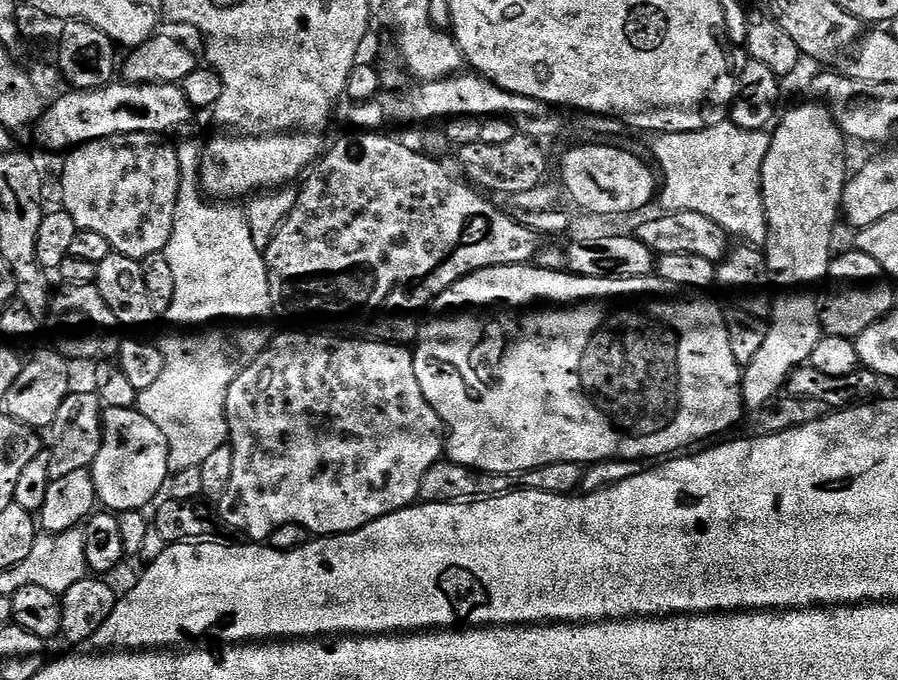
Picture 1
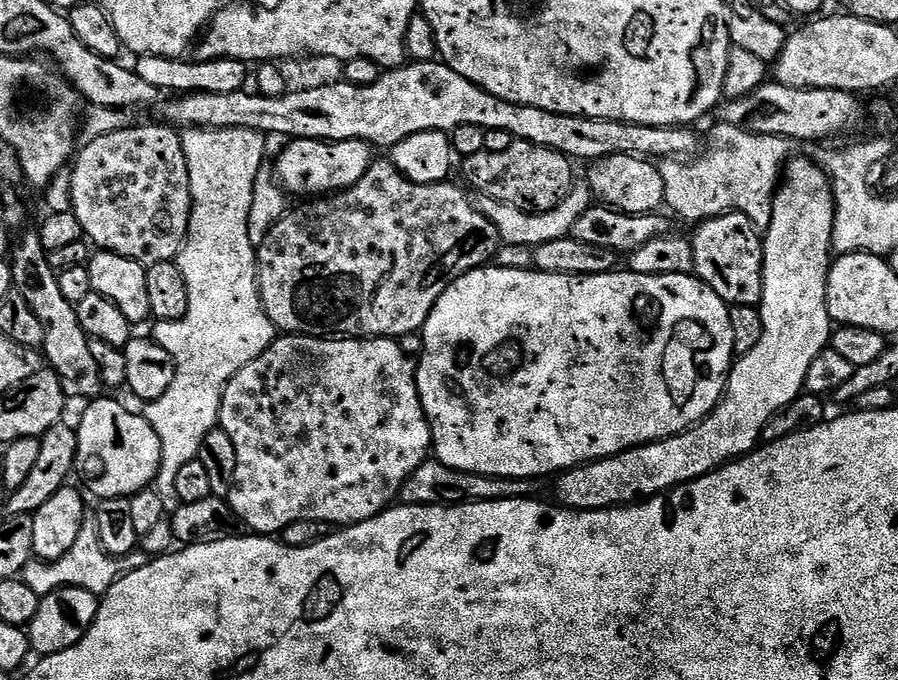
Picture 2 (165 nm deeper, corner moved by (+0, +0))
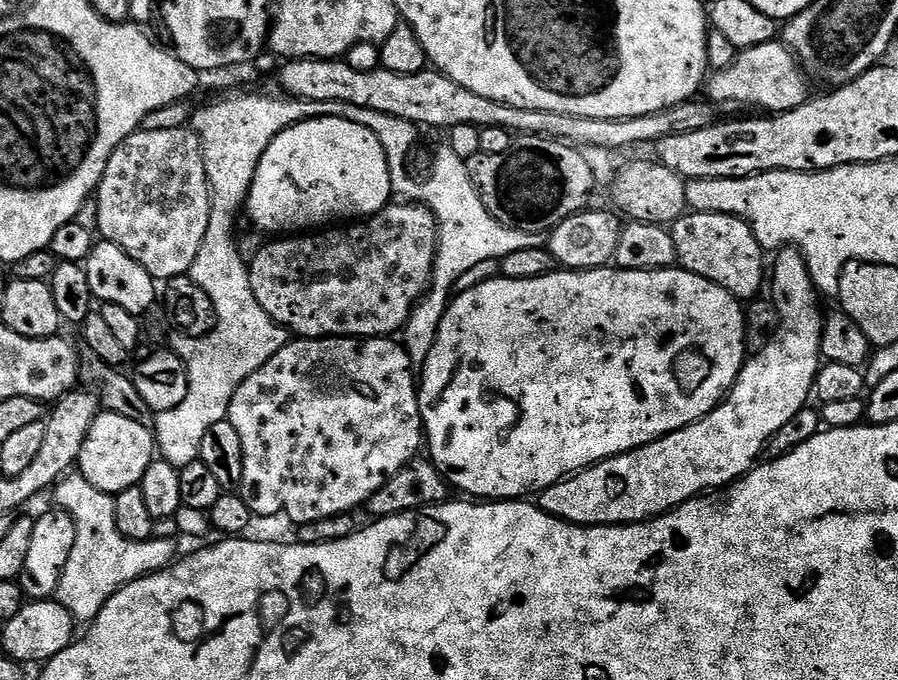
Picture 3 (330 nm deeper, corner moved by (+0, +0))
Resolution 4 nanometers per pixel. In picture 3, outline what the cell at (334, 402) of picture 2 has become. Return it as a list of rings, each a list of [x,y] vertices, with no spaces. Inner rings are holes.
[[[334,336],[310,340],[307,338],[292,338],[266,366],[262,366],[246,382],[238,386],[234,398],[228,407],[228,421],[238,430],[238,438],[242,438],[242,482],[238,494],[250,506],[253,517],[284,516],[293,520],[293,525],[299,526],[306,522],[314,522],[318,518],[330,518],[343,512],[352,512],[356,507],[367,505],[368,500],[402,466],[411,460],[417,459],[422,441],[425,439],[424,423],[420,417],[420,394],[418,391],[418,376],[414,371],[410,358],[406,354],[403,343],[392,338],[349,338],[347,336]]]

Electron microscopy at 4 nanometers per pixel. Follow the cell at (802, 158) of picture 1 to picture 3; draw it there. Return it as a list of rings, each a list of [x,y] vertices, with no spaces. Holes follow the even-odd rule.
[[[785,246],[775,253],[776,265],[770,268],[770,288],[772,284],[772,293],[770,299],[772,304],[778,310],[778,318],[780,325],[774,334],[774,338],[765,348],[759,349],[755,354],[749,355],[744,362],[744,369],[738,374],[736,381],[732,383],[732,388],[728,391],[728,395],[720,401],[720,405],[710,414],[706,414],[698,422],[694,422],[685,428],[679,428],[677,432],[670,433],[669,436],[661,436],[658,440],[652,440],[646,446],[636,448],[632,452],[623,452],[620,456],[612,456],[609,460],[601,460],[599,464],[591,464],[589,468],[583,468],[581,472],[577,472],[565,479],[558,481],[557,484],[551,484],[549,488],[539,493],[538,503],[540,509],[549,512],[552,516],[556,516],[559,520],[569,520],[571,524],[641,524],[643,520],[651,520],[654,516],[663,516],[664,513],[672,511],[679,504],[693,499],[701,494],[711,493],[713,490],[723,490],[728,485],[733,484],[735,480],[745,476],[747,472],[751,472],[754,465],[761,459],[762,453],[768,447],[769,438],[779,430],[784,423],[790,422],[790,418],[794,418],[794,414],[798,414],[798,410],[802,410],[809,403],[810,397],[813,395],[816,386],[816,375],[820,372],[822,357],[820,355],[820,347],[822,346],[822,334],[824,333],[825,313],[820,313],[821,297],[816,291],[816,284],[810,278],[810,270],[804,261],[804,255],[800,253],[800,249],[791,246]]]

